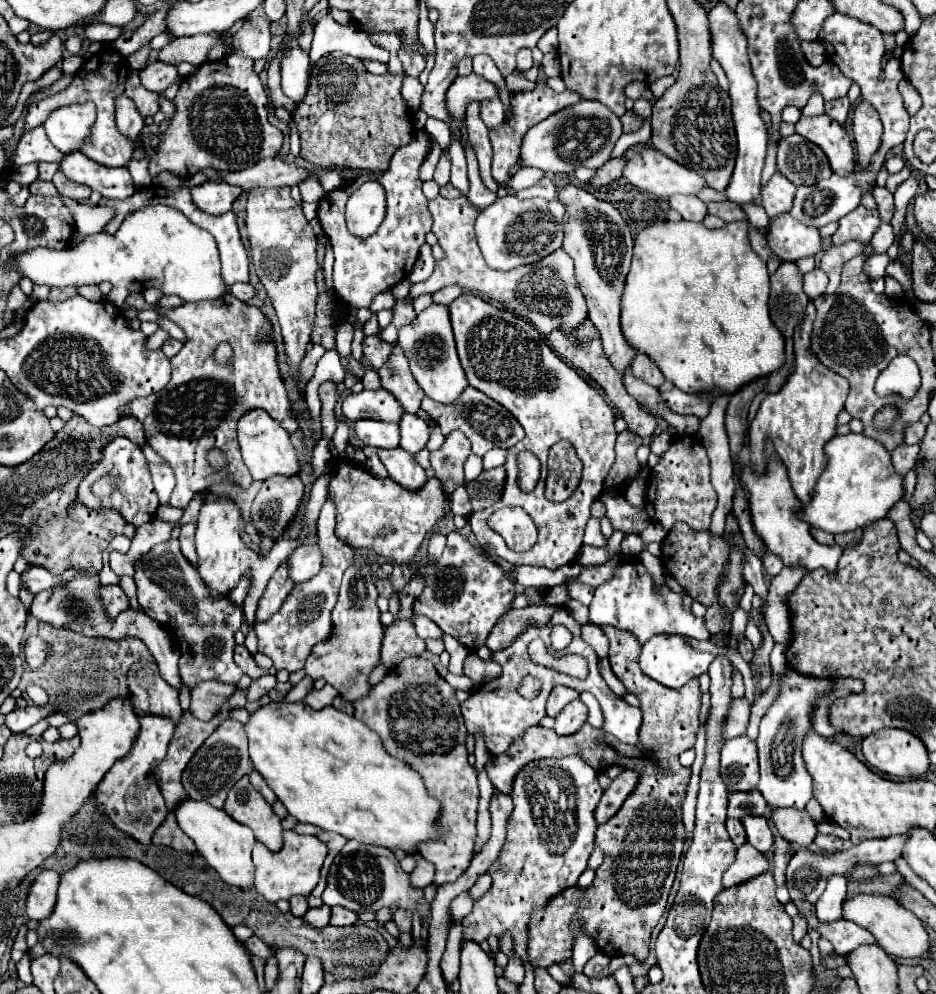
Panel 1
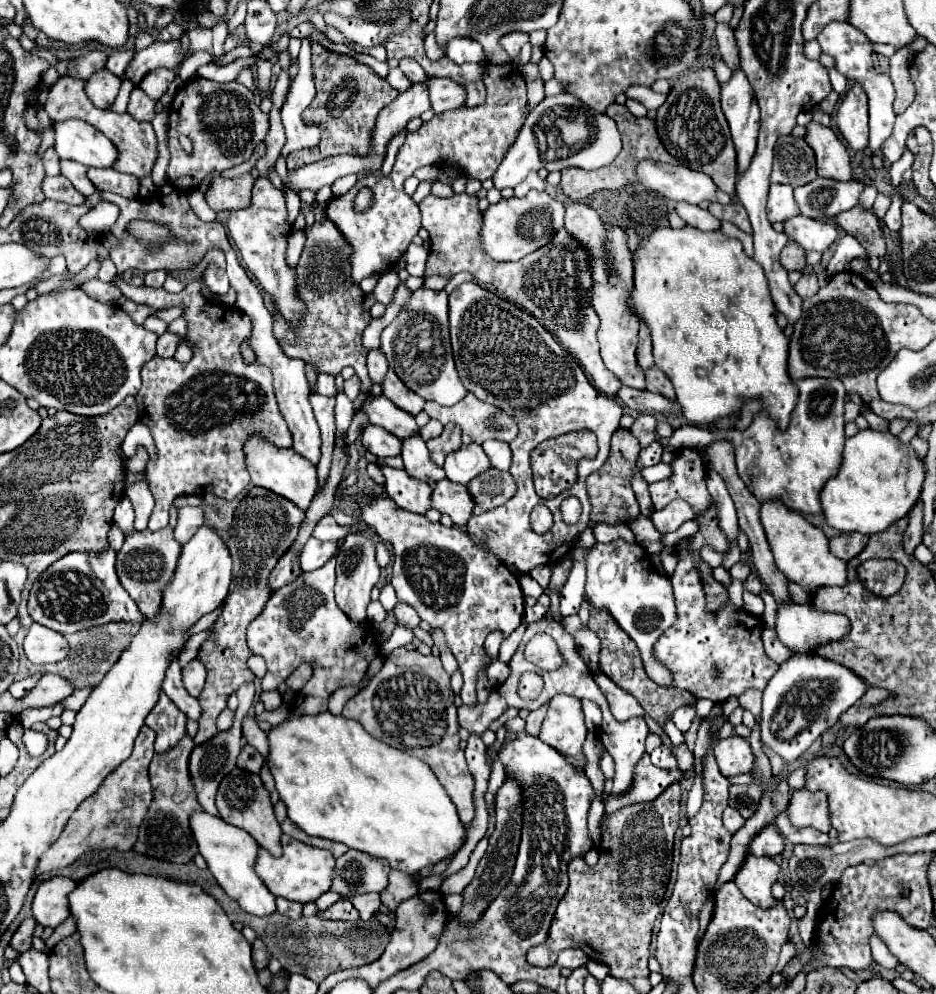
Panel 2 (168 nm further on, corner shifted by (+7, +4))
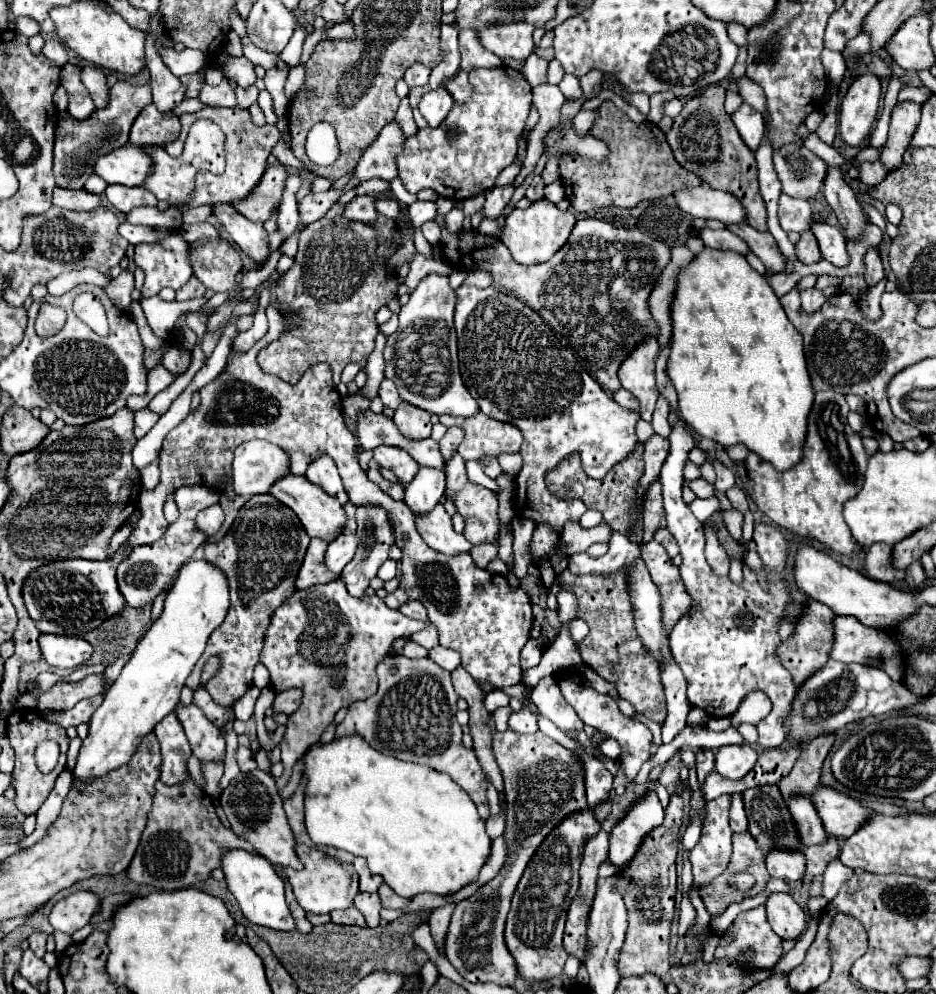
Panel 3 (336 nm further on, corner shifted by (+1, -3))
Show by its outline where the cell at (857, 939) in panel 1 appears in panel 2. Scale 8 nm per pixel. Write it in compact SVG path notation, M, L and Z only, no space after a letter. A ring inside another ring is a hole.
M871 935L869 937L869 945L871 945L871 951L873 951L873 959L881 965L881 967L885 967L885 969L895 969L897 967L897 959L889 953L889 949L885 947L885 943L877 937L877 935Z

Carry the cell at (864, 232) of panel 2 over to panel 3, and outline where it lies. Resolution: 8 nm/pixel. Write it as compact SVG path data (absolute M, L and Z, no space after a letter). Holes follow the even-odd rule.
M869 248L867 254L865 254L865 282L867 282L867 288L873 288L883 276L885 276L885 272L883 272L881 256L877 254L875 248Z

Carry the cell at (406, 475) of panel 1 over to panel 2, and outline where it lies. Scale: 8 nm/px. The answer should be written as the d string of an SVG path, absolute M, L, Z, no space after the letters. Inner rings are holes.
M381 465L381 471L385 475L385 491L387 495L405 511L423 515L429 505L431 487L419 479L411 479L411 475L405 469L393 469L389 465Z

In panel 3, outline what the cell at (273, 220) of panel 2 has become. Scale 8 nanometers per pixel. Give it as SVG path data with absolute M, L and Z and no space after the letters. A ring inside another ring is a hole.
M217 202L213 206L213 214L221 220L221 224L229 232L231 240L245 254L249 254L255 262L263 262L269 256L269 250L267 250L267 232L263 230L261 222L247 220L229 202Z

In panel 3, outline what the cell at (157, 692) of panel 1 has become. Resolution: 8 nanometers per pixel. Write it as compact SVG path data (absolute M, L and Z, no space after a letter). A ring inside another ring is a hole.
M175 714L165 716L155 726L155 736L161 744L161 758L163 758L163 772L161 782L167 786L179 786L189 780L187 772L187 760L191 756L189 740L185 738L185 732L181 730L181 722Z

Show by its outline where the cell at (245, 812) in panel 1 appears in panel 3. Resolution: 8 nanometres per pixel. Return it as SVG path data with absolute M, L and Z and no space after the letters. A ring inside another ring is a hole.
M253 770L247 774L239 774L231 784L225 788L225 792L219 798L227 820L231 822L231 830L247 840L261 856L265 856L271 864L279 866L291 866L301 870L301 862L295 854L295 838L291 832L291 826L287 822L285 810L283 810L283 800L277 792L275 778L267 772Z

